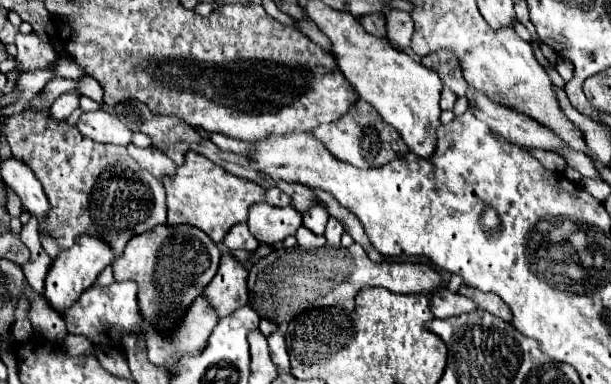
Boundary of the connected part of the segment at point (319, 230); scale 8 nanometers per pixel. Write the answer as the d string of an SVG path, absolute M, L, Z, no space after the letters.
M311 204L311 208L305 210L301 216L303 216L303 226L305 228L313 230L315 234L323 234L325 232L325 224L329 220L329 214L321 204Z

